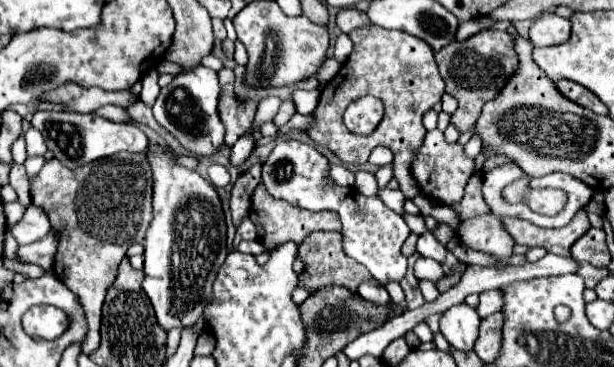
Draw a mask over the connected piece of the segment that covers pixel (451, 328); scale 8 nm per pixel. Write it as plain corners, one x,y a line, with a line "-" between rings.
458,303
442,313
440,331
450,345
470,351
474,347
474,337
478,337
478,321
480,317
470,305

